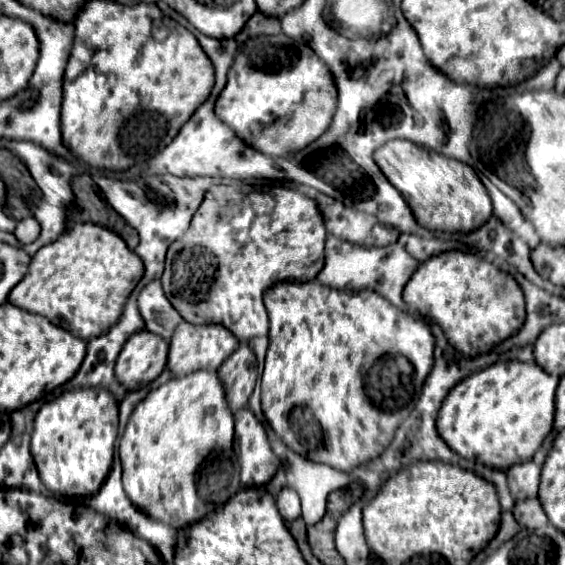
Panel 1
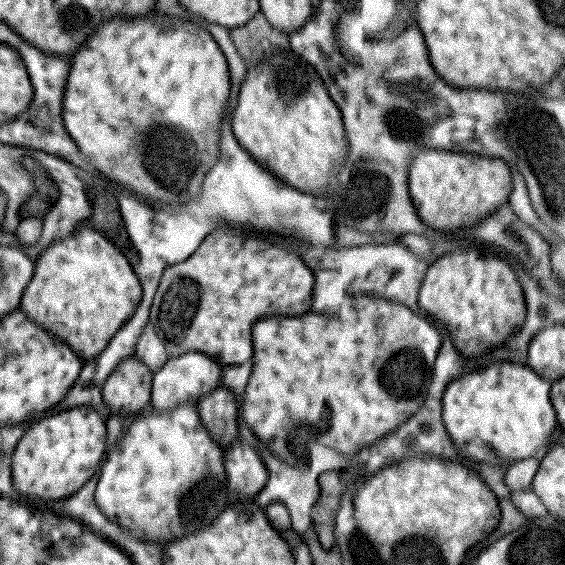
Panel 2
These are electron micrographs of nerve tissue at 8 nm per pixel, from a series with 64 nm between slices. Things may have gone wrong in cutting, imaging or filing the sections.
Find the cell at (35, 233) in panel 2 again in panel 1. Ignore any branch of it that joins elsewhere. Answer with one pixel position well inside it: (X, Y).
(28, 230)

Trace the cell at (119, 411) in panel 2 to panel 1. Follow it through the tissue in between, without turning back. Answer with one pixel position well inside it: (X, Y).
(143, 358)

